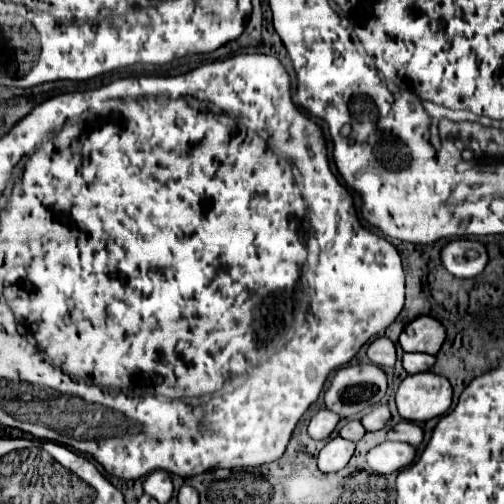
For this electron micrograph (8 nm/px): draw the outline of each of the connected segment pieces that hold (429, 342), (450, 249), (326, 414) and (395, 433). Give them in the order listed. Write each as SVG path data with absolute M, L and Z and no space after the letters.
M419 316L411 324L407 324L399 336L399 344L405 352L425 352L425 354L437 354L443 340L445 328L439 320L433 320L431 316Z
M451 240L441 248L441 264L447 272L451 272L457 278L473 278L483 272L487 264L487 252L481 246L479 248L479 262L469 262L465 252L469 248L475 248L471 240Z
M327 408L319 410L319 412L311 418L311 422L309 422L309 436L311 436L313 440L325 440L325 438L329 438L339 420L341 420L341 418L339 418L337 414L329 412Z
M401 420L387 432L387 440L397 440L397 442L407 442L411 446L419 446L423 442L423 430L415 422Z

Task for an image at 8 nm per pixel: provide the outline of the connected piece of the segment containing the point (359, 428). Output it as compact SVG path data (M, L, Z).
M347 420L339 430L341 438L353 440L353 442L359 442L363 438L363 434L365 434L365 428L363 428L363 424L359 420Z

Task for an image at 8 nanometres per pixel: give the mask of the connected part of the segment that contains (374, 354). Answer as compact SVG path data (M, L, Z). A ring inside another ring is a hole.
M377 338L369 344L367 358L381 368L391 368L395 366L395 344L389 338Z

